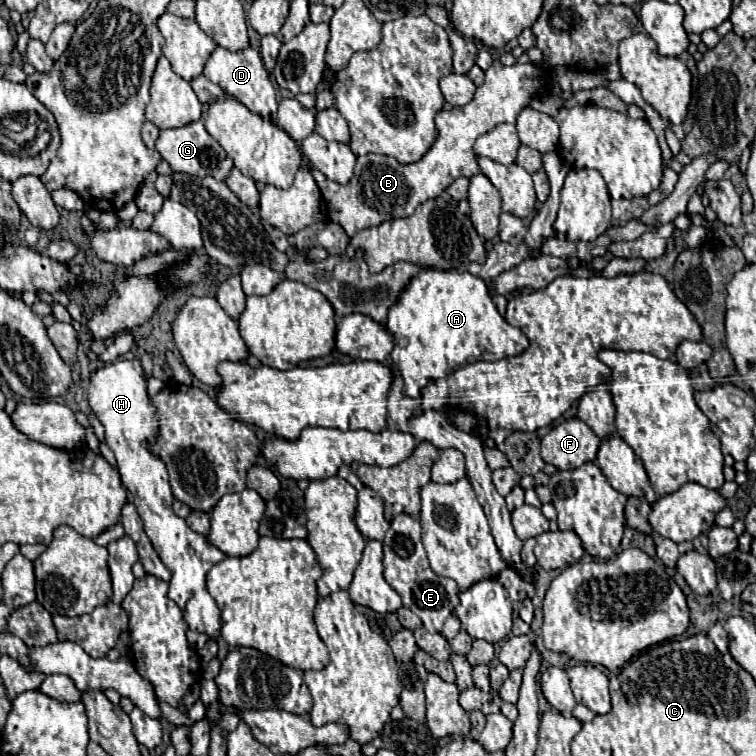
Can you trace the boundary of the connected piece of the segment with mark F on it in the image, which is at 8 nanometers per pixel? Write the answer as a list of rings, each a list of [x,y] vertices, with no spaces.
[[[572,418],[542,438],[542,458],[558,470],[572,470],[580,464],[594,462],[601,442],[580,418]]]

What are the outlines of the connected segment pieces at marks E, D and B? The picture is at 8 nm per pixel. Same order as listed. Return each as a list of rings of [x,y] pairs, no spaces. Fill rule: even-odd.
[[[398,514],[384,536],[384,578],[400,594],[406,608],[410,608],[428,632],[440,632],[446,618],[454,612],[458,600],[458,584],[450,578],[436,576],[428,564],[422,546],[420,522],[408,514]]]
[[[216,48],[210,56],[210,60],[206,62],[206,68],[204,68],[204,76],[210,78],[212,82],[220,84],[220,88],[234,96],[236,100],[240,100],[246,108],[252,108],[252,112],[264,116],[264,118],[270,118],[276,108],[278,108],[278,100],[276,100],[276,90],[270,82],[270,76],[268,72],[264,70],[262,66],[262,58],[260,58],[260,52],[256,52],[254,48],[246,48],[242,52],[228,52],[224,48]]]
[[[494,60],[494,64],[486,70],[484,84],[476,90],[474,98],[466,106],[442,110],[436,116],[438,138],[434,146],[422,156],[422,160],[414,164],[400,164],[392,156],[380,156],[380,154],[358,156],[354,176],[346,186],[330,182],[322,172],[310,168],[326,200],[330,220],[340,224],[348,236],[354,236],[362,228],[378,226],[394,218],[412,216],[418,204],[430,198],[438,198],[456,178],[460,176],[470,178],[478,174],[480,166],[472,150],[476,138],[480,134],[490,132],[494,126],[502,122],[514,122],[516,116],[522,112],[522,108],[526,108],[534,96],[540,96],[540,92],[546,94],[550,90],[550,84],[552,84],[550,72],[544,66],[532,62],[504,66],[500,60]]]

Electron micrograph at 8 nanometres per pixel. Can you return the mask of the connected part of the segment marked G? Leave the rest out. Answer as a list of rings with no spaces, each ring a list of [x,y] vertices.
[[[204,118],[198,122],[186,124],[182,128],[170,128],[160,130],[160,138],[156,142],[156,150],[162,154],[162,158],[170,164],[174,172],[186,172],[190,176],[214,176],[216,180],[226,180],[228,172],[234,168],[232,158],[224,152],[224,148],[206,132]]]

